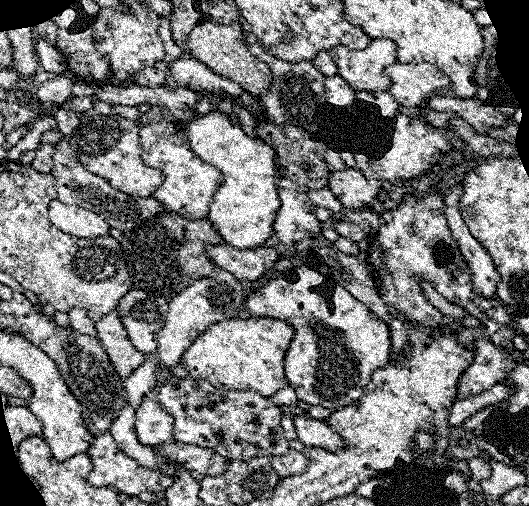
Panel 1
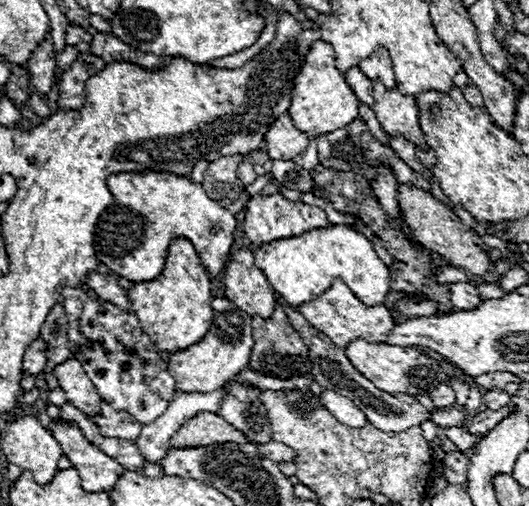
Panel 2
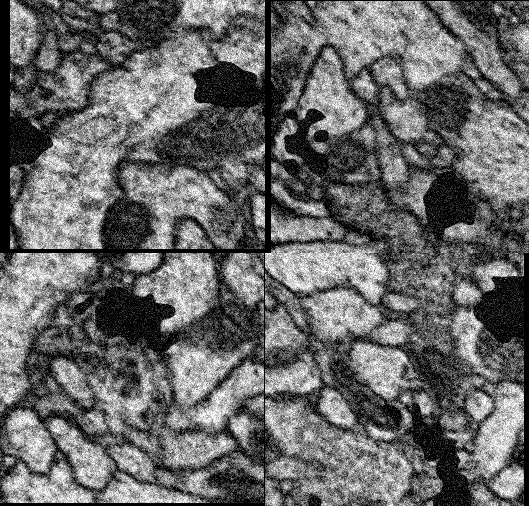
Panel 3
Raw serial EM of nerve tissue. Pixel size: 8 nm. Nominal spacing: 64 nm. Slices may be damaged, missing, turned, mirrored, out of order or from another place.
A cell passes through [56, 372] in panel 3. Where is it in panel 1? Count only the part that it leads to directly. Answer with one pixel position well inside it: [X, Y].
[206, 462]

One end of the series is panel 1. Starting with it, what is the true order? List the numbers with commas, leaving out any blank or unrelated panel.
1, 2, 3

